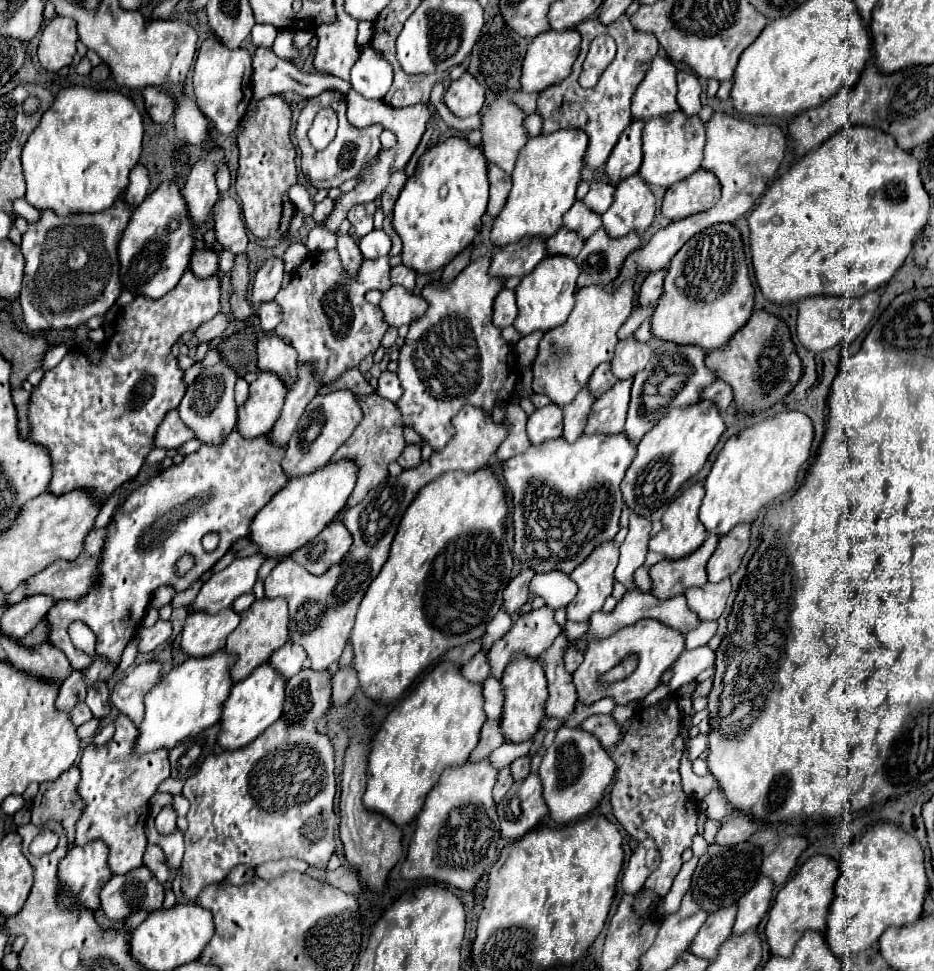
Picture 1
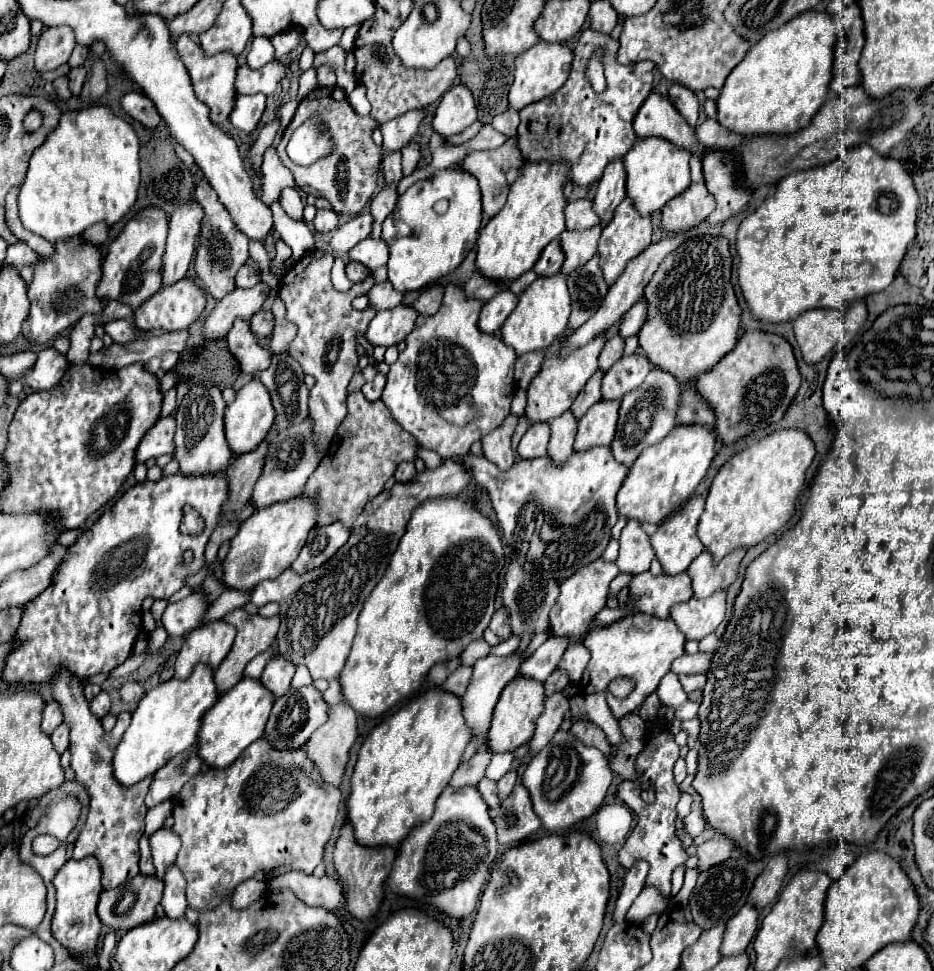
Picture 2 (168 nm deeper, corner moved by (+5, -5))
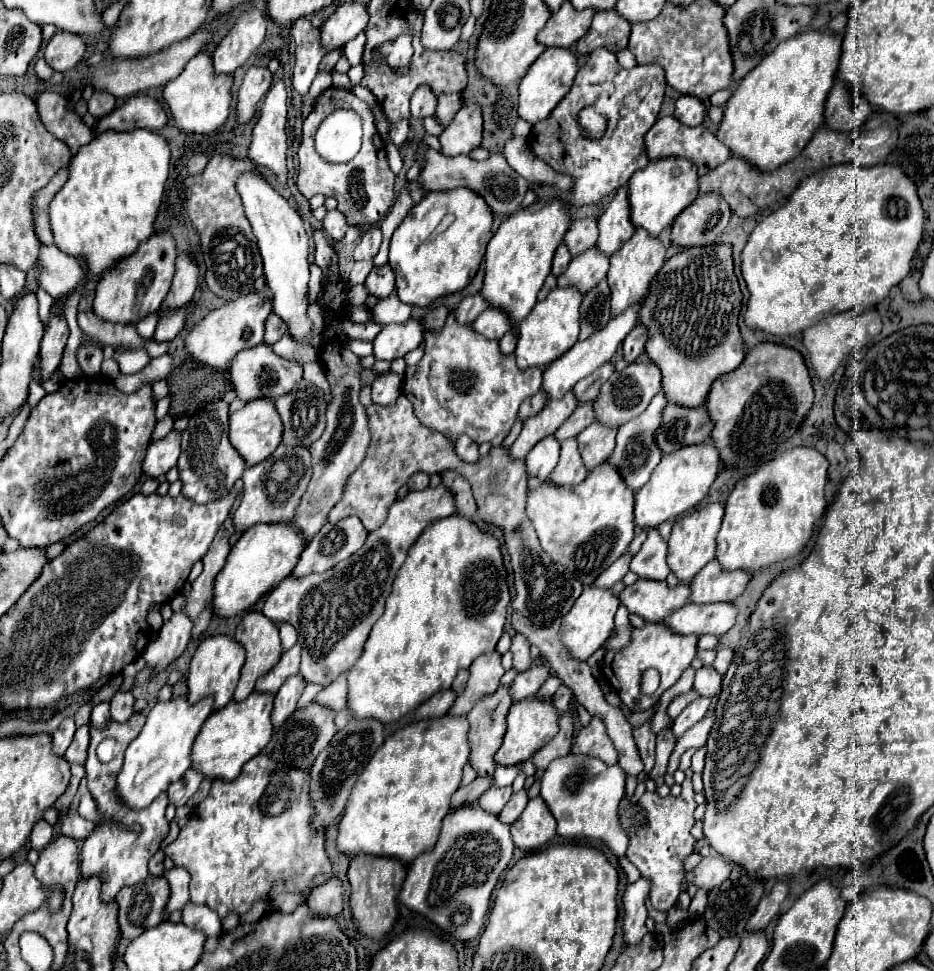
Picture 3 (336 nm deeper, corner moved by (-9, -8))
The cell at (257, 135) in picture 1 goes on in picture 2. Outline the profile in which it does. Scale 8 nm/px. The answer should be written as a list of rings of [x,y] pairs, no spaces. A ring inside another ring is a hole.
[[[278,119],[268,121],[268,123],[258,131],[256,139],[254,139],[254,141],[250,143],[250,147],[248,147],[248,161],[252,163],[252,169],[254,169],[254,173],[256,173],[258,177],[262,177],[260,167],[262,167],[264,151],[272,145],[274,135],[276,135],[276,131],[278,131],[278,127],[280,127],[280,121],[278,121]]]

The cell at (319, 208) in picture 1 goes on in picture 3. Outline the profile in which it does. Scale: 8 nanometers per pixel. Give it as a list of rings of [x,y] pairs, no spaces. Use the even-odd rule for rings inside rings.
[[[330,210],[330,212],[324,216],[322,224],[324,224],[326,236],[328,236],[332,242],[338,242],[340,238],[344,238],[344,234],[346,234],[346,230],[348,230],[348,224],[346,224],[346,220],[344,220],[344,214],[340,214],[338,210]]]

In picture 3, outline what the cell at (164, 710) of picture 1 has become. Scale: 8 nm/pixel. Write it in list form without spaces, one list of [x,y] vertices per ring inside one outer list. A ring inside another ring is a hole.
[[[176,698],[168,702],[156,702],[146,718],[140,736],[130,742],[126,750],[124,766],[116,780],[116,796],[128,808],[146,808],[168,790],[168,786],[184,776],[190,768],[192,744],[204,724],[212,714],[212,698],[202,698],[198,704],[190,704],[186,698]]]

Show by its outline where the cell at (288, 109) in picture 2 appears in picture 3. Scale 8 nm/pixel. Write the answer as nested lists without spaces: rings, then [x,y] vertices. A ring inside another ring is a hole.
[[[298,18],[292,28],[290,36],[294,40],[296,48],[296,66],[294,66],[294,78],[292,86],[294,90],[304,96],[318,72],[318,64],[322,56],[326,54],[324,48],[320,48],[320,38],[318,38],[318,28],[312,26],[310,18]]]

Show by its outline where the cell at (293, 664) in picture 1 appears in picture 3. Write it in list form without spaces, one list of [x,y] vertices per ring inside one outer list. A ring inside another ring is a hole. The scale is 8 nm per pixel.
[[[290,676],[282,688],[278,690],[278,694],[274,696],[274,710],[272,710],[272,724],[274,730],[278,730],[284,720],[288,720],[288,716],[292,716],[292,712],[296,710],[296,702],[304,690],[304,678],[298,676]]]

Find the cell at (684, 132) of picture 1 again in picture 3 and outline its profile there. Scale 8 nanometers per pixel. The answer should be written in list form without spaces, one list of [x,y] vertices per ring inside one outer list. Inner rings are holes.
[[[650,160],[644,170],[632,174],[626,190],[634,228],[644,228],[656,238],[664,228],[672,226],[684,208],[688,208],[698,198],[698,172],[694,164],[688,164],[688,160]]]

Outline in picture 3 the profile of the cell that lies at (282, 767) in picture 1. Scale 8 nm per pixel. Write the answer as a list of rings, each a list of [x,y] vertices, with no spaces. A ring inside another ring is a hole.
[[[266,754],[248,760],[236,780],[214,780],[210,794],[194,808],[188,824],[180,828],[178,838],[164,848],[176,866],[190,872],[190,902],[212,908],[220,918],[230,912],[244,914],[256,900],[272,900],[282,892],[308,894],[314,876],[328,874],[332,864],[324,850],[326,836],[310,826],[312,804],[308,800],[308,770],[294,770],[276,764]]]

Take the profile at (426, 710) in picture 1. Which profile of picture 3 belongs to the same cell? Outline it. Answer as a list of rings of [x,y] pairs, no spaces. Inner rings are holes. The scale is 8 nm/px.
[[[446,714],[440,720],[412,722],[396,730],[360,774],[338,824],[336,848],[346,856],[364,852],[396,858],[406,866],[420,854],[432,850],[440,824],[450,810],[450,798],[460,786],[468,754],[466,716]]]

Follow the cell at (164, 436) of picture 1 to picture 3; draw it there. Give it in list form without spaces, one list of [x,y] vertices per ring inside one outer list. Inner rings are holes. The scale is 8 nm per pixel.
[[[170,432],[166,438],[152,442],[146,450],[142,470],[150,478],[158,478],[160,474],[166,474],[172,466],[176,466],[180,456],[180,434]]]

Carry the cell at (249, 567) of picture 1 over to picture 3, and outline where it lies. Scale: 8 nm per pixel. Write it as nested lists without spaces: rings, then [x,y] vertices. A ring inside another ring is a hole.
[[[182,594],[170,600],[174,616],[164,622],[164,626],[160,628],[158,640],[152,640],[142,654],[146,660],[146,666],[152,668],[154,674],[164,672],[188,646],[192,626],[188,622],[188,616],[184,616],[182,602],[184,602]]]

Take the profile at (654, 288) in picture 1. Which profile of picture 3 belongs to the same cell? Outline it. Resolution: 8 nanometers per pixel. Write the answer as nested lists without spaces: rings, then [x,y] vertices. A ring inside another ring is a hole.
[[[638,324],[624,340],[622,344],[622,350],[624,350],[624,360],[628,364],[634,364],[636,358],[644,352],[644,344],[646,344],[646,338],[648,338],[648,332],[644,332],[644,326]]]

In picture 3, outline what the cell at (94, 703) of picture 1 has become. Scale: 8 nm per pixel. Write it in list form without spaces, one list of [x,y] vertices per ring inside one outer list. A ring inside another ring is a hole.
[[[116,692],[110,700],[110,714],[114,722],[126,722],[134,714],[134,696],[132,692]]]

